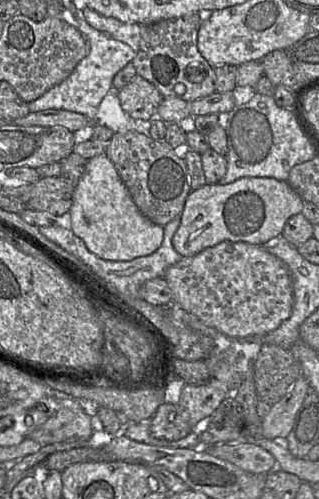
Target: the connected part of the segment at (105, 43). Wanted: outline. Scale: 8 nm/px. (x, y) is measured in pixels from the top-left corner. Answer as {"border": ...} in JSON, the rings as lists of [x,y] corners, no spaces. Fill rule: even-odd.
{"border":[[[78,19],[77,28],[89,42],[90,51],[88,55],[77,64],[72,73],[61,83],[50,88],[36,100],[29,102],[30,112],[61,109],[83,114],[93,121],[101,101],[113,87],[112,80],[115,74],[134,59],[136,51],[128,44],[113,39],[93,28],[85,19]]]}

